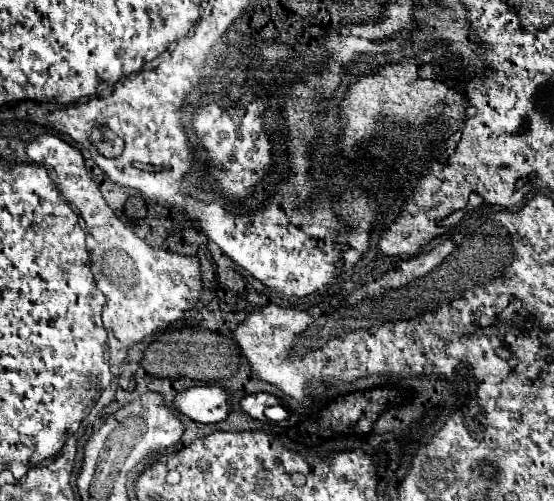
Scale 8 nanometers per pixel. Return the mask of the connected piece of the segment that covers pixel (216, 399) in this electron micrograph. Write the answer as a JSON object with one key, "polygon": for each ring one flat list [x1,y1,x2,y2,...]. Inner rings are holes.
{"polygon":[[190,387,176,395,174,399,176,409,192,421,198,423,218,423,226,419,228,407,228,393,220,387]]}

